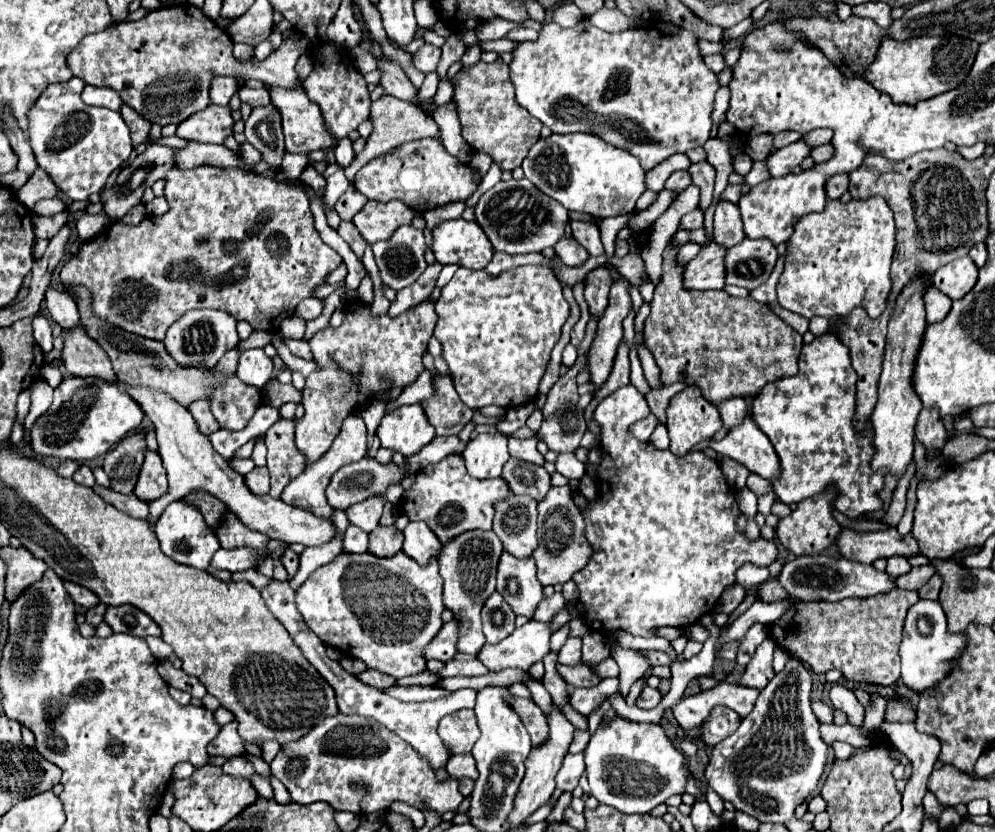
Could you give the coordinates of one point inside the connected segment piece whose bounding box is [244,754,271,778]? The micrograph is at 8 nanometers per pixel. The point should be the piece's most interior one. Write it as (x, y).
(261, 767)

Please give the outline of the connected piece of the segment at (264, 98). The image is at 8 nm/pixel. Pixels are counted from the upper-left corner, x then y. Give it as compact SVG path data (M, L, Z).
M242 86L242 88L238 90L238 96L240 96L242 102L250 104L252 108L256 108L256 106L264 106L264 104L270 102L270 96L268 96L268 90L266 90L266 88L250 90L250 88L244 88L244 86Z

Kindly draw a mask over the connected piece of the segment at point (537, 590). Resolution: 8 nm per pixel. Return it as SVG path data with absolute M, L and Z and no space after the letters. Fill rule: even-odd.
M502 552L498 564L496 590L510 604L514 614L532 618L536 604L544 598L544 586L536 578L534 560L518 560L508 552Z

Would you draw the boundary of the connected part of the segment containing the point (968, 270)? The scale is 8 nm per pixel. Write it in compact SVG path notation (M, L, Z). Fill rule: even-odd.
M968 256L938 268L932 276L934 286L952 300L958 300L964 294L968 294L974 288L976 280L978 280L978 268Z

